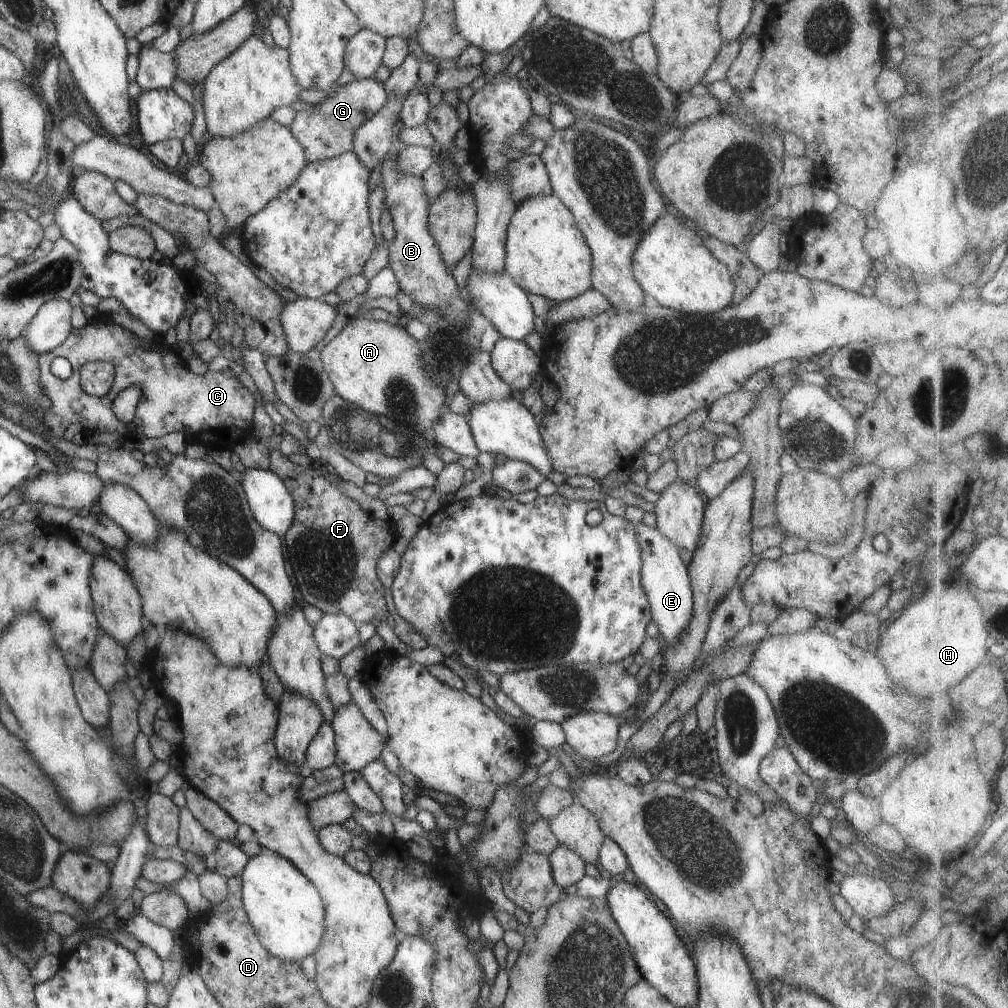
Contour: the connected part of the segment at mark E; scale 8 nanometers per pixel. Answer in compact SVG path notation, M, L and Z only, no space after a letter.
M643 521L631 523L636 528L636 542L640 546L641 581L651 606L651 616L667 644L676 644L692 620L694 597L688 567L680 558L680 549L655 526L646 526Z

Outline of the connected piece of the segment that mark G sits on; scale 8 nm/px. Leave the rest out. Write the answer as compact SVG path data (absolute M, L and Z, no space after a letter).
M376 77L354 80L345 85L334 84L334 88L327 93L324 100L308 104L304 106L304 110L296 111L296 118L288 127L292 136L304 148L306 166L352 151L356 128L360 128L376 112L380 112L388 102L388 91Z

